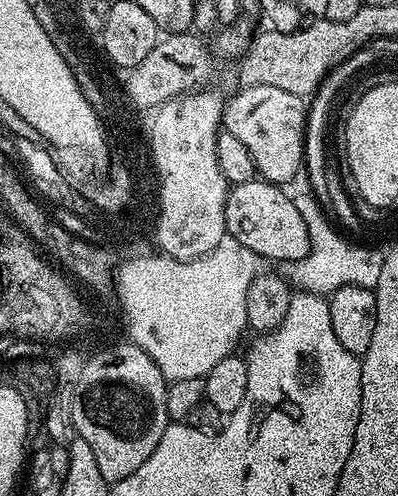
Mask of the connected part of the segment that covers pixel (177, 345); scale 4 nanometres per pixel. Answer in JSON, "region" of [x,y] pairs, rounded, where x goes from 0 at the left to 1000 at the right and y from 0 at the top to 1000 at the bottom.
{"region":[[[550,496],[530,504],[528,514],[505,516],[500,524],[435,524],[427,516],[410,516],[405,524],[347,524],[344,530],[327,532],[307,546],[307,601],[314,607],[317,629],[324,629],[329,675],[324,683],[334,692],[349,694],[367,712],[402,738],[402,746],[415,754],[420,768],[435,770],[462,762],[513,762],[553,722],[580,716],[598,694],[598,683],[608,677],[608,667],[621,667],[618,649],[618,595],[623,581],[633,577],[638,558],[653,546],[653,520],[633,504],[601,500],[595,496]]]}

